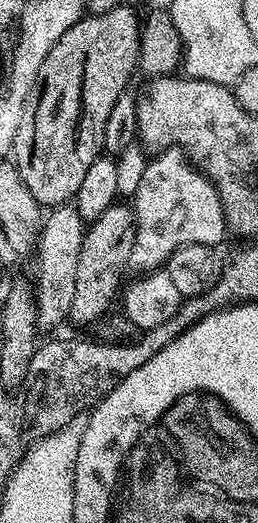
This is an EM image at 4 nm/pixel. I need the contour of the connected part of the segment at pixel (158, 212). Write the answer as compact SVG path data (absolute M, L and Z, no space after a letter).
M179 147L156 152L141 171L137 192L131 206L137 216L137 236L133 246L132 266L148 273L168 264L171 253L185 243L217 247L227 236L225 214L212 179L194 165Z

